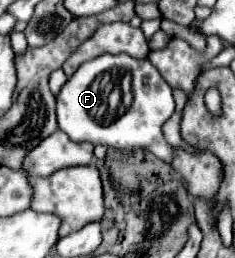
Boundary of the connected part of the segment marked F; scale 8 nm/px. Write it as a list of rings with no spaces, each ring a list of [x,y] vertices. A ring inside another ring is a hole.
[[[103,54],[97,56],[77,68],[77,72],[63,84],[61,92],[55,96],[57,100],[57,124],[59,128],[75,142],[91,142],[91,144],[107,144],[119,150],[149,150],[157,158],[171,162],[173,148],[163,140],[161,126],[169,120],[175,110],[175,98],[171,86],[161,78],[161,74],[151,66],[151,62],[135,60],[127,54]]]

